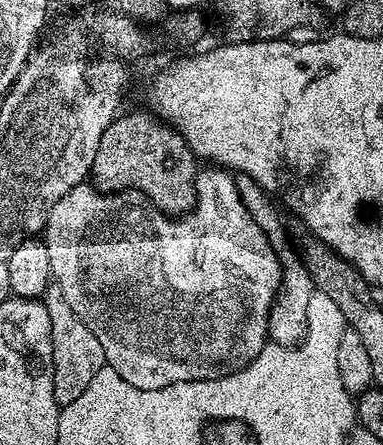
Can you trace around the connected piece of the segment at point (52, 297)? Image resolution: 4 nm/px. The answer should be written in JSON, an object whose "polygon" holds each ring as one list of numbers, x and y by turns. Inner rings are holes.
{"polygon":[[53,285,45,292,43,302,47,309,47,317,51,317,51,349,53,350,53,388,55,401,64,405,80,397,83,389,91,385,91,377,99,373,99,369,106,366,103,348,99,345,98,338,87,326,75,317,74,310,67,305,60,287]]}

